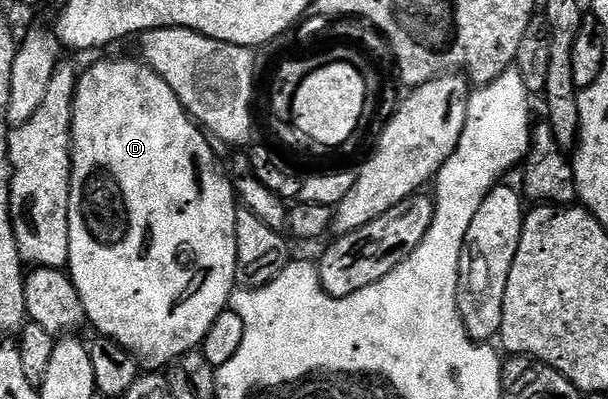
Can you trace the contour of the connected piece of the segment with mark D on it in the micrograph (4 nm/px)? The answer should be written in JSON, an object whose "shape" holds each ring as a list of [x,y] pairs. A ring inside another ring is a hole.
{"shape":[[[140,60],[137,61],[101,61],[98,65],[91,66],[86,73],[82,72],[77,83],[77,94],[73,96],[73,182],[71,183],[71,191],[69,192],[69,263],[67,272],[73,278],[75,287],[79,291],[88,324],[90,326],[93,324],[98,329],[96,332],[100,336],[110,337],[112,341],[119,342],[128,353],[133,354],[138,361],[144,363],[146,366],[161,367],[157,365],[165,365],[164,367],[169,367],[178,359],[184,357],[185,354],[194,352],[200,346],[201,342],[205,340],[207,331],[211,331],[211,323],[215,323],[215,319],[219,319],[219,315],[225,312],[227,306],[230,304],[233,290],[238,284],[237,236],[235,235],[235,227],[237,226],[239,198],[235,192],[234,182],[231,180],[231,177],[229,181],[228,175],[221,170],[221,165],[217,162],[217,157],[213,154],[212,147],[209,146],[210,138],[202,132],[198,122],[194,121],[185,112],[185,109],[181,105],[181,100],[177,98],[175,91],[171,91],[171,87],[167,87],[165,80],[153,72],[148,65],[142,63]]]}

